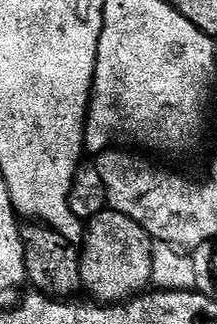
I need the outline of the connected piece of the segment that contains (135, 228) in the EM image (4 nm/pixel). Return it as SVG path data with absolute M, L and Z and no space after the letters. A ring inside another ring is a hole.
M109 207L98 213L92 221L86 222L81 242L79 266L83 289L91 292L96 302L118 303L138 297L151 285L153 241L141 226Z

